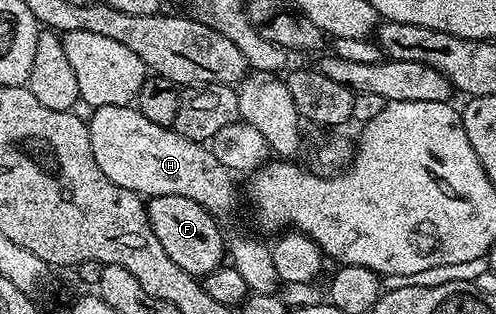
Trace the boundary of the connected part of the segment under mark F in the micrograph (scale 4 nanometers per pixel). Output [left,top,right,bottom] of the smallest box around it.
[147,194,226,278]

